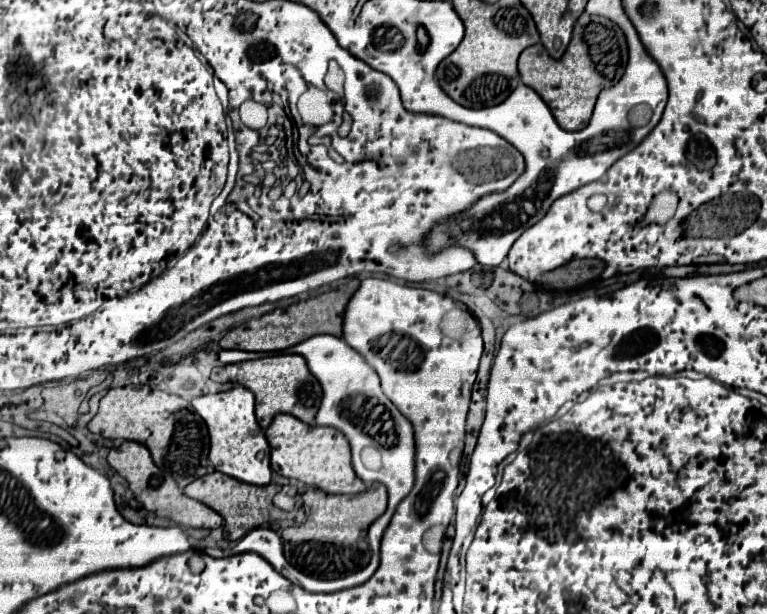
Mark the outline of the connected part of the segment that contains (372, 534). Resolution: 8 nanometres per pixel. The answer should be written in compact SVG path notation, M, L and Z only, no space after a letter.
M376 520L370 530L368 530L368 544L370 544L370 550L374 554L374 560L378 558L378 544L380 544L380 538L382 538L382 530L388 526L388 522L384 524L382 520Z

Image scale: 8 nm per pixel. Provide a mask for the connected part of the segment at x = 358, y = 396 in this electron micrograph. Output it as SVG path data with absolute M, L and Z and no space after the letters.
M312 336L288 350L306 358L310 372L322 386L322 402L316 414L318 426L340 430L352 448L352 466L360 480L382 482L388 488L388 516L414 484L414 430L396 406L384 396L378 374L364 358L336 336Z

